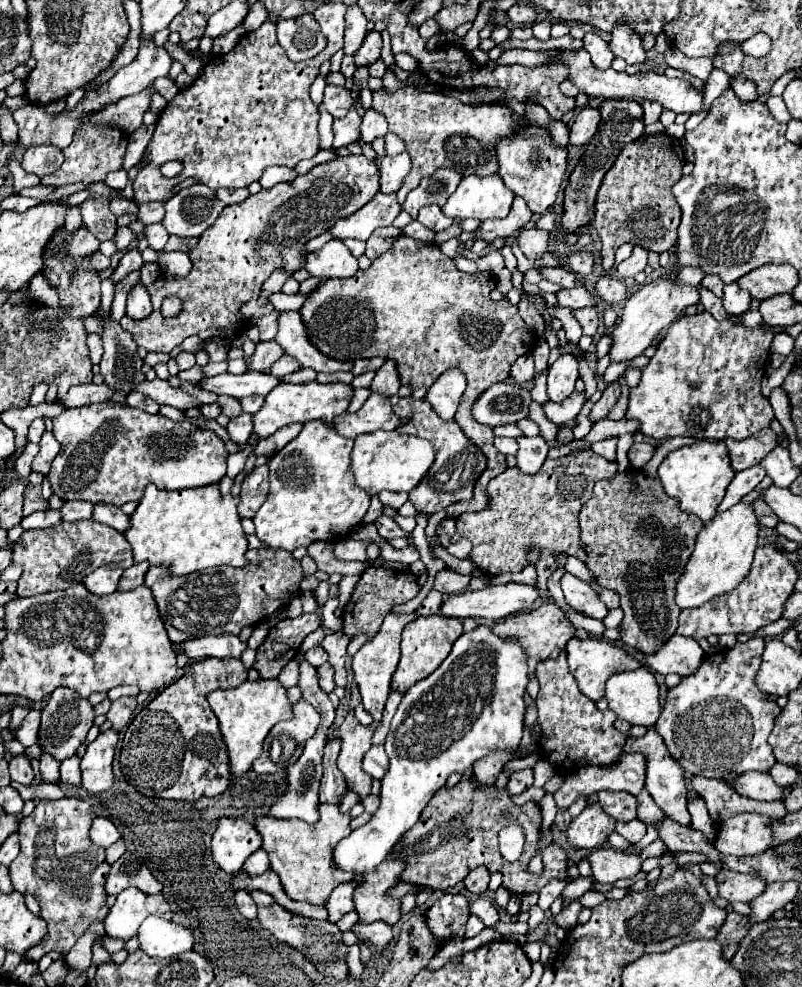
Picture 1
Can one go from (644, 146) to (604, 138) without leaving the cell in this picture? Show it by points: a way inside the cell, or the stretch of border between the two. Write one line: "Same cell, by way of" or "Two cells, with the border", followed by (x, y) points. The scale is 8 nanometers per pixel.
Two cells, with the border (597, 193), (602, 185), (604, 174), (613, 167), (622, 148), (626, 144), (638, 140), (640, 136), (645, 135)

